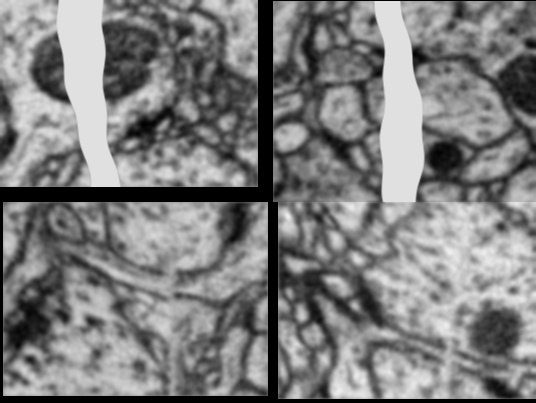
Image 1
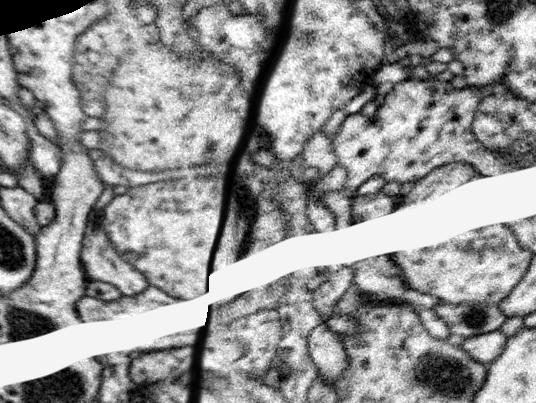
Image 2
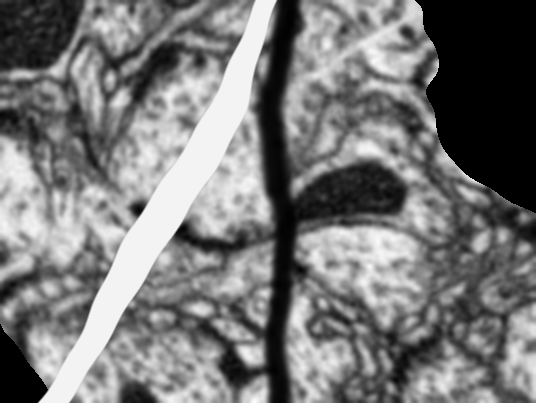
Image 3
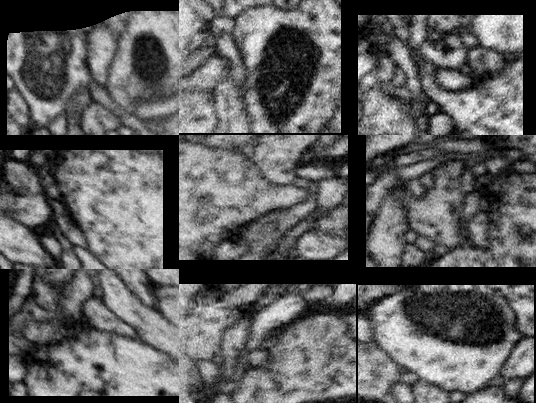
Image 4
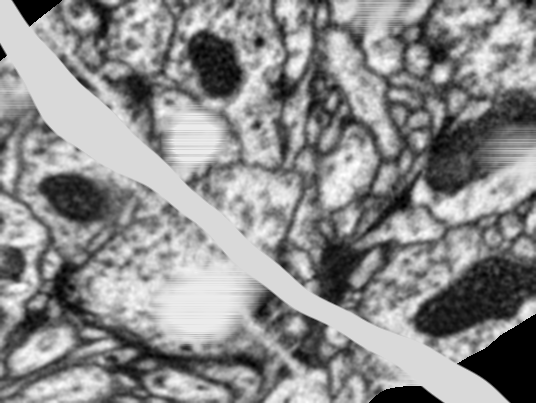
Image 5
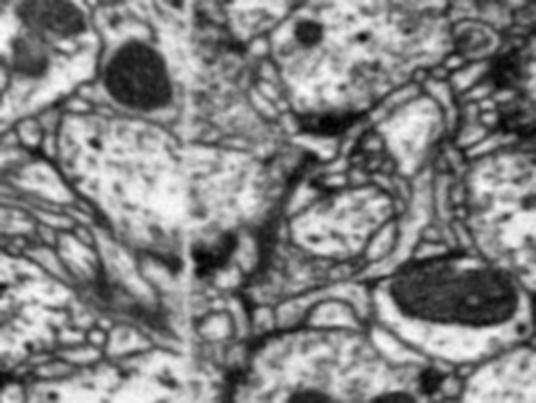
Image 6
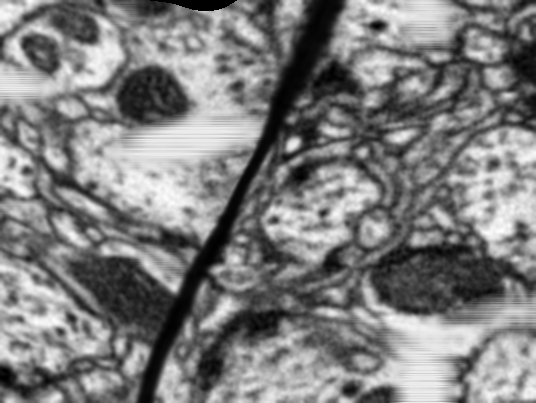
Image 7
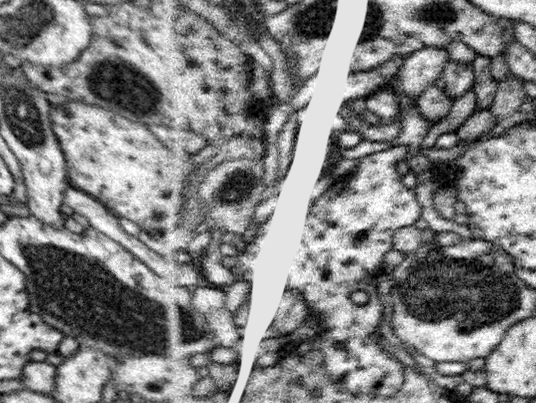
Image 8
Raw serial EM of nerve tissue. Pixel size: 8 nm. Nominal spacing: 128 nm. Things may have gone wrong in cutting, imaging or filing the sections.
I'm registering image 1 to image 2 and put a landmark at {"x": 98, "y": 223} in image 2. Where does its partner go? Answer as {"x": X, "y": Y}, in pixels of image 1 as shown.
{"x": 354, "y": 360}

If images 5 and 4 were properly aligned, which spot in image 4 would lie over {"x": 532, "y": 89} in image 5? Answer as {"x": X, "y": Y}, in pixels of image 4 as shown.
{"x": 521, "y": 302}

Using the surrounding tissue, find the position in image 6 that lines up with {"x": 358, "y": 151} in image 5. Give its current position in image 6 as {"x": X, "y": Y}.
{"x": 355, "y": 221}

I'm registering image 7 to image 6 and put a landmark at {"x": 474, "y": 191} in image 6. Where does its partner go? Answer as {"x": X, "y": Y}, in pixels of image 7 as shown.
{"x": 467, "y": 176}

